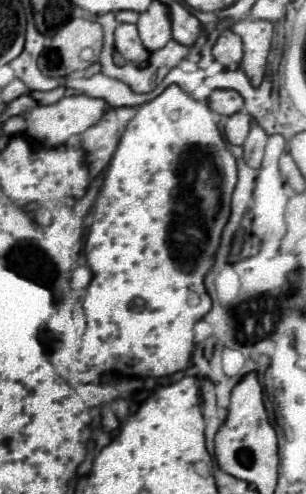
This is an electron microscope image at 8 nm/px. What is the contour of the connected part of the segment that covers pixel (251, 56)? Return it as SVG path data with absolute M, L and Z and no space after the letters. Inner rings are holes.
M244 18L232 26L232 32L236 32L244 42L244 58L240 62L240 68L250 78L250 84L258 88L264 78L266 58L270 52L270 40L274 34L272 22Z

